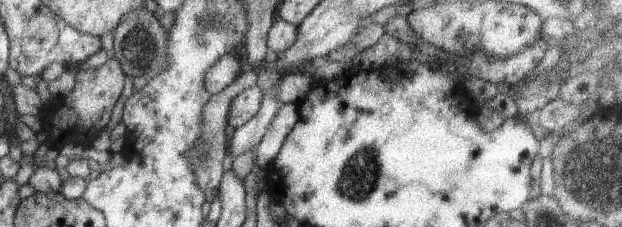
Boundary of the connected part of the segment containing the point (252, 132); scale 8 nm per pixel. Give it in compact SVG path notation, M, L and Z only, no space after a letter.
M276 83L263 96L258 114L245 125L237 128L229 139L229 153L237 158L245 152L253 151L267 133L273 117L282 103L276 98Z

